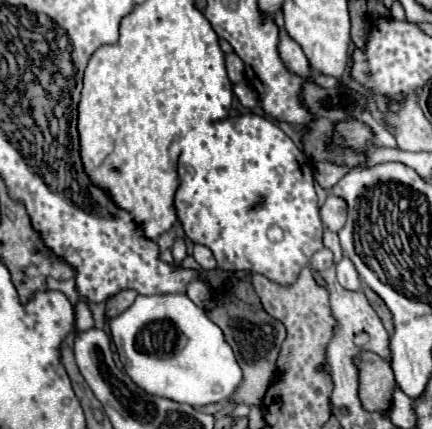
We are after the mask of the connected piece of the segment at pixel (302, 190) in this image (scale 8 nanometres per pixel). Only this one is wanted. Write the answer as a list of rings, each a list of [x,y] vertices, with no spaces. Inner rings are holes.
[[[246,114],[194,130],[180,154],[178,176],[180,186],[174,202],[178,220],[192,242],[204,244],[214,252],[218,268],[226,272],[250,270],[264,274],[276,284],[292,284],[300,270],[310,262],[312,254],[322,248],[322,222],[318,216],[312,164],[304,152],[270,120]],[[274,226],[282,230],[282,238],[276,242],[268,236],[268,230]]]

